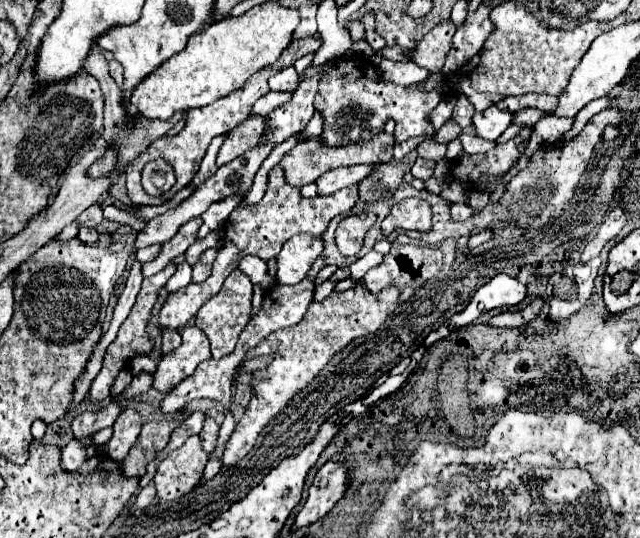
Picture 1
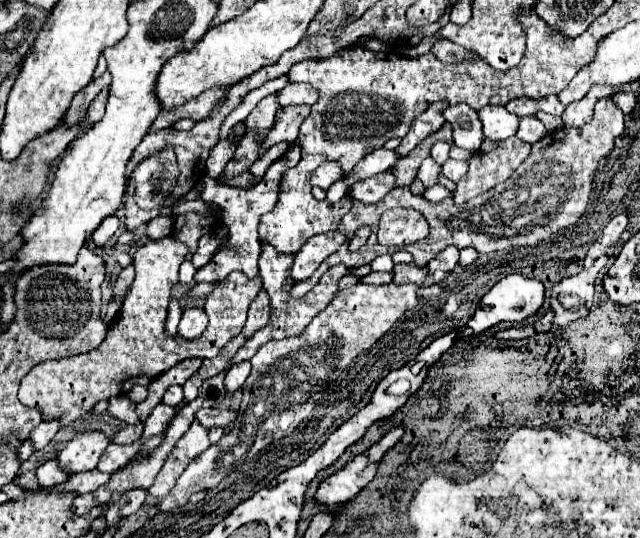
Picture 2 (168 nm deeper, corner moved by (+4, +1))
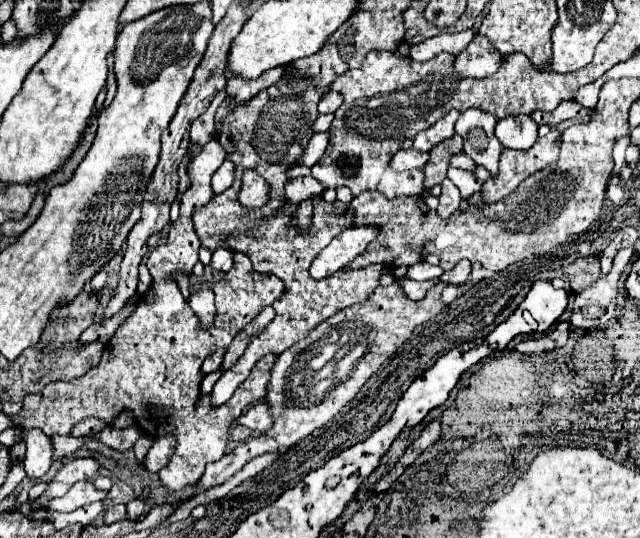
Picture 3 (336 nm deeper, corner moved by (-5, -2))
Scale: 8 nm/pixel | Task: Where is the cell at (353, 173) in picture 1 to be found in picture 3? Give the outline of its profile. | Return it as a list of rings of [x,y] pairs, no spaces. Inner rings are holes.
[[[400,149],[392,157],[392,169],[394,171],[408,171],[408,169],[424,167],[426,161],[428,161],[428,153],[420,153],[416,149]]]

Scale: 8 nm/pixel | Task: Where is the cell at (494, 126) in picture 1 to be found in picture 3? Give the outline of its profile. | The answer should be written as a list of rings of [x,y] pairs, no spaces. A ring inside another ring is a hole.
[[[510,115],[496,123],[496,137],[508,149],[530,149],[538,137],[536,131],[538,123],[530,115]]]

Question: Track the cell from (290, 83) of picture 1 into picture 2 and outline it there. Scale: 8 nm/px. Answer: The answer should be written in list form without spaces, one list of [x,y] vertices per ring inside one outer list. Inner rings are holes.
[[[287,84],[277,96],[283,106],[313,106],[319,100],[319,92],[309,84]]]

